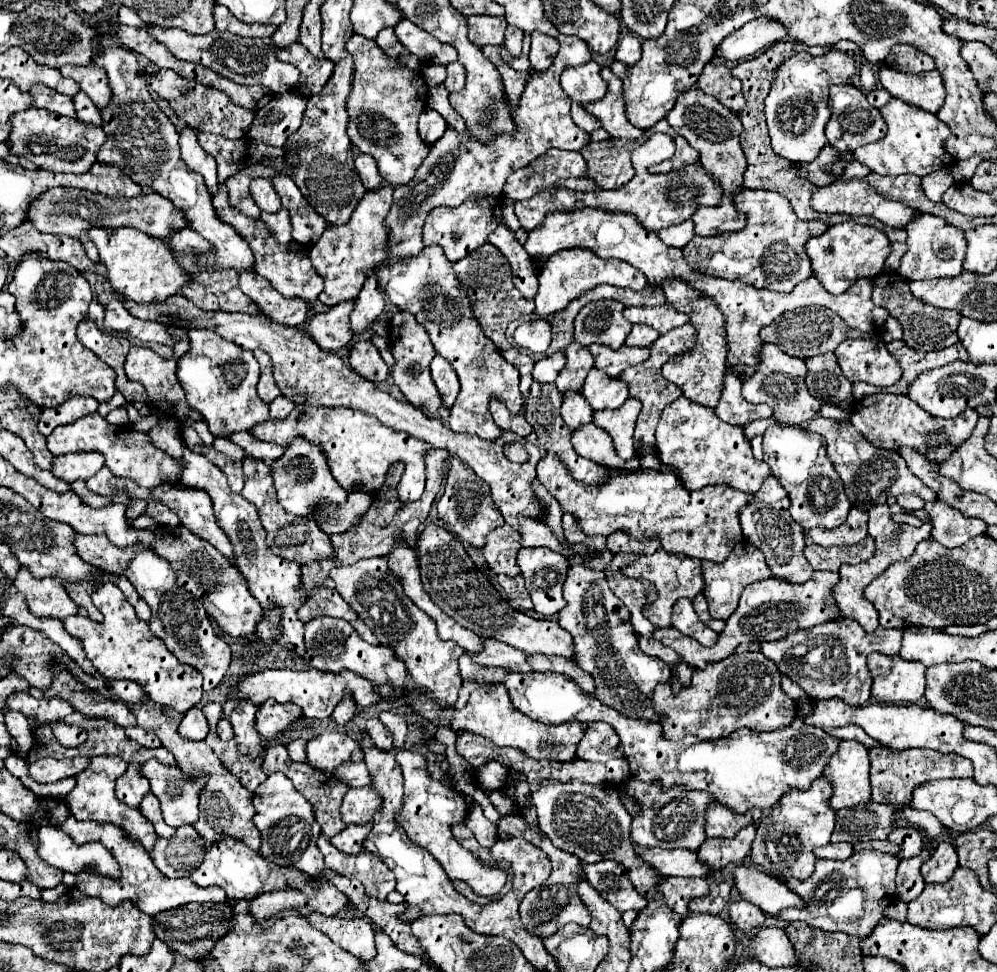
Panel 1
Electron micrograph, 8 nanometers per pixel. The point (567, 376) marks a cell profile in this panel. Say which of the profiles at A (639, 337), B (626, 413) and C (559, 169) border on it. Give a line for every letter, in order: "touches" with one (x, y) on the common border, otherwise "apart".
A: apart
B: apart
C: apart

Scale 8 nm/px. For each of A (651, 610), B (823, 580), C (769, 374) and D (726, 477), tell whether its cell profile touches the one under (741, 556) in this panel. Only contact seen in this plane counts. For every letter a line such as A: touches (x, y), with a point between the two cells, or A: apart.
A: touches (704, 582)
B: touches (743, 590)
C: apart
D: apart

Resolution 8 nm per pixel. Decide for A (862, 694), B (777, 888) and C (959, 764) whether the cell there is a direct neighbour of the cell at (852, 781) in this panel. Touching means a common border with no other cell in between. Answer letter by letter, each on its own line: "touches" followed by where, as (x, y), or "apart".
A: apart
B: apart
C: touches (869, 774)

